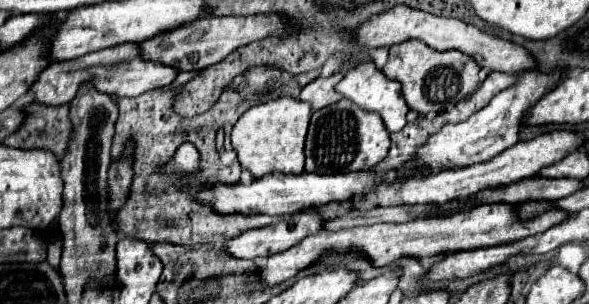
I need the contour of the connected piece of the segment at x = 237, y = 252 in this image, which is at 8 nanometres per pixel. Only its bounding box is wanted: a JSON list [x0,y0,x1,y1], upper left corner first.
[222,214,322,258]

